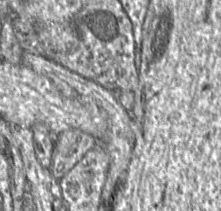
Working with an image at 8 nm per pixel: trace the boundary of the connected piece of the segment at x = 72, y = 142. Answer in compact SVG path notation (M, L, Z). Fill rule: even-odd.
M81 130L62 132L56 138L50 173L60 180L96 145L97 140Z

